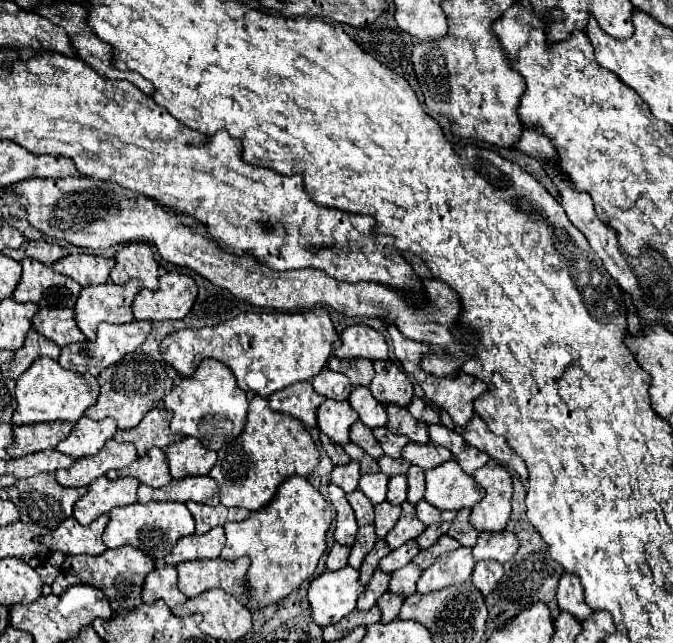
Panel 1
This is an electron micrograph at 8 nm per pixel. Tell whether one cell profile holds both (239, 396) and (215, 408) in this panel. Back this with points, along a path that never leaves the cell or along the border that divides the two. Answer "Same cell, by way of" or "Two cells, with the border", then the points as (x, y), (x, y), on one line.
Same cell, by way of (228, 403)

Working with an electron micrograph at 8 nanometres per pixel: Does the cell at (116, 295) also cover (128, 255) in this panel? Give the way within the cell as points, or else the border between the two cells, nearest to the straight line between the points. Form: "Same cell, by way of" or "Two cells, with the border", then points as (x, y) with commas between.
Two cells, with the border (110, 281), (113, 281), (115, 284), (118, 285), (126, 284), (130, 281), (137, 281), (140, 284), (141, 288)

